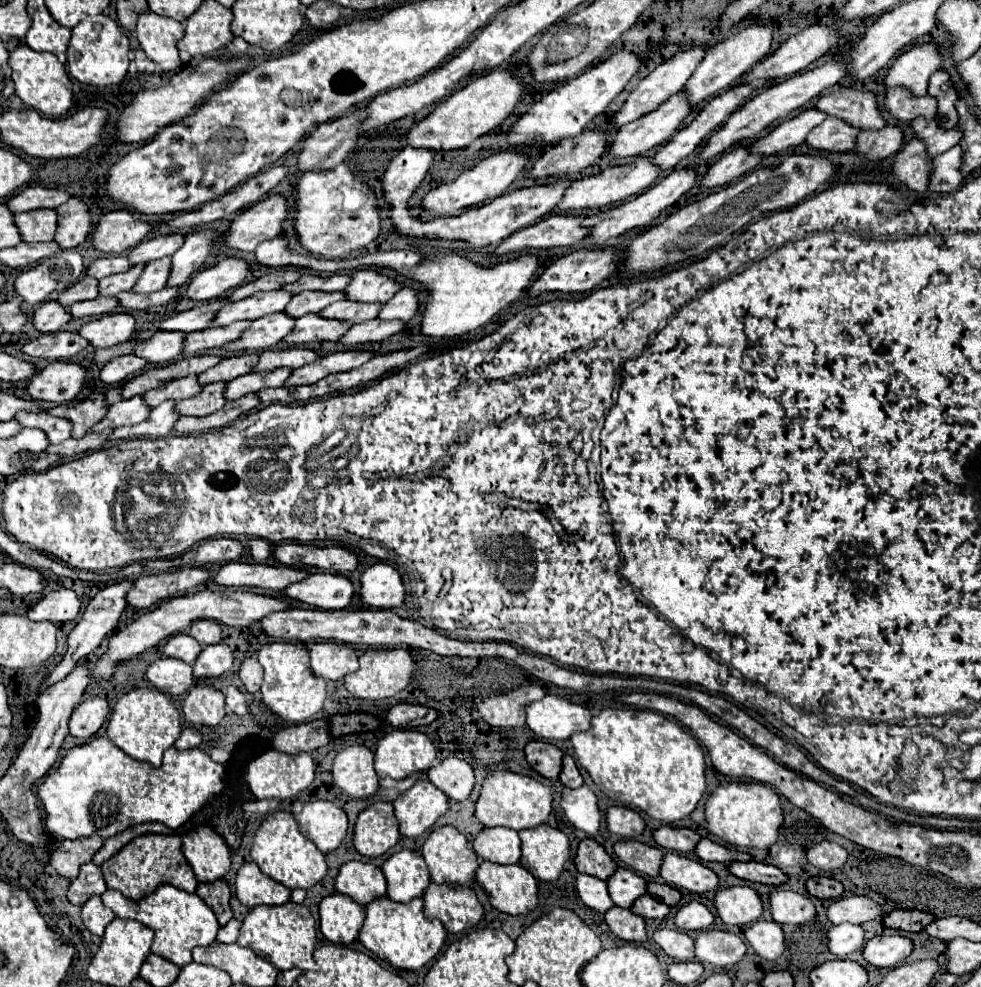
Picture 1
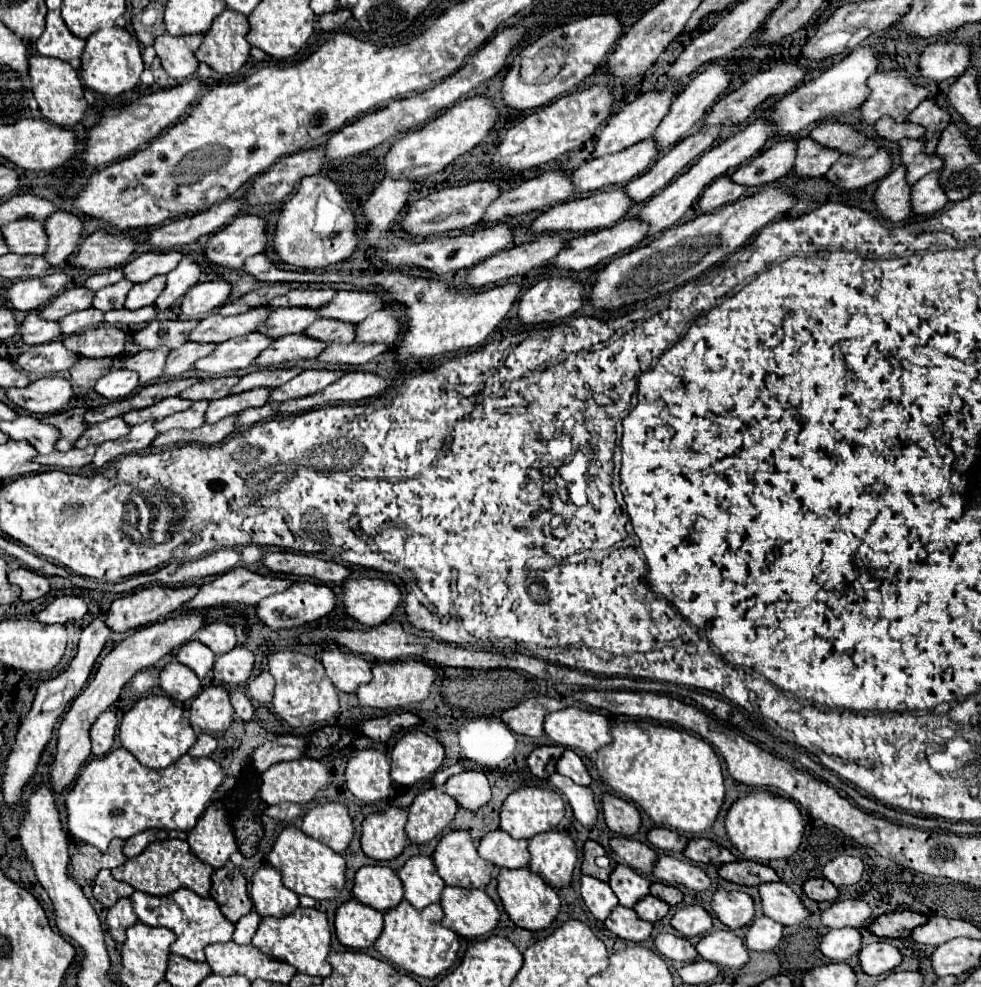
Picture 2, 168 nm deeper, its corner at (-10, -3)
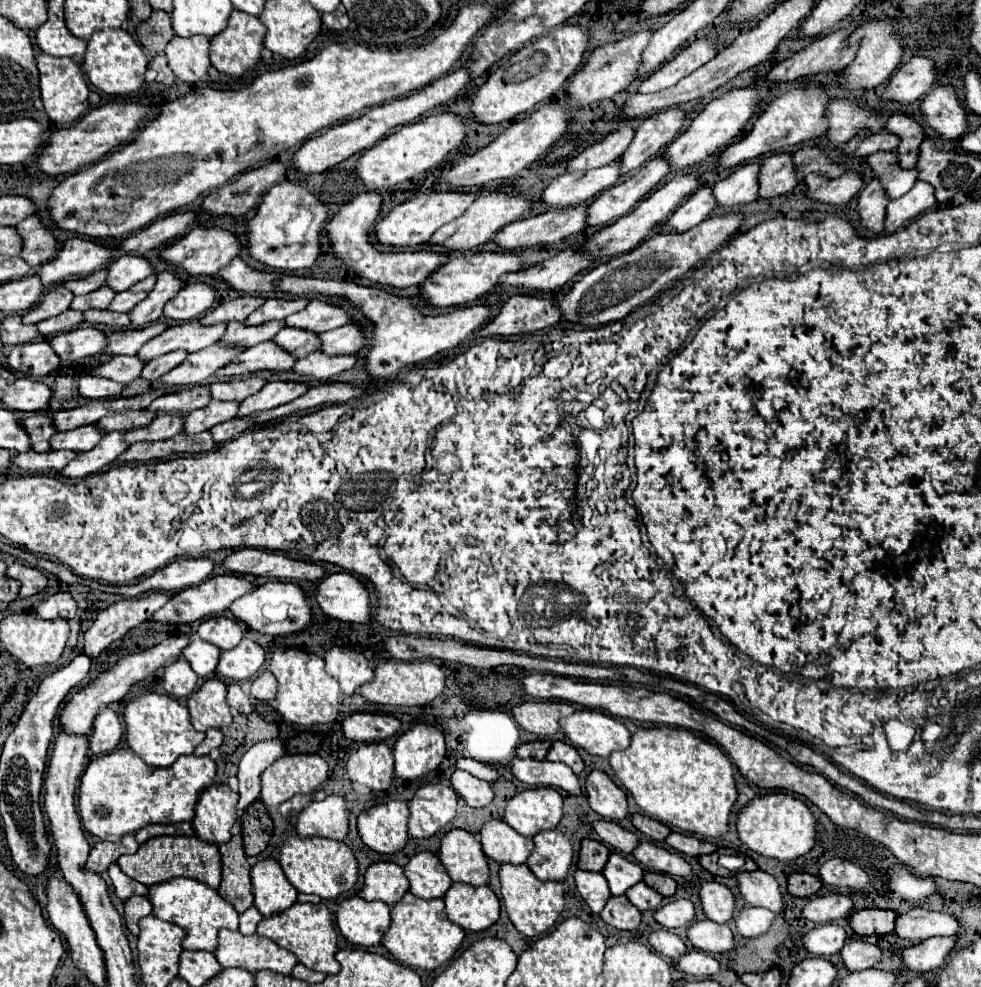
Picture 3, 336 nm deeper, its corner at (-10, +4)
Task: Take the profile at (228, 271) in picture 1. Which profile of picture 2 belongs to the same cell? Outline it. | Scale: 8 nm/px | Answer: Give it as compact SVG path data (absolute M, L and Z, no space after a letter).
M216 280L216 282L200 282L194 284L186 296L180 302L180 312L188 318L194 320L196 314L206 316L214 310L218 310L230 296L230 284L226 284L224 280Z

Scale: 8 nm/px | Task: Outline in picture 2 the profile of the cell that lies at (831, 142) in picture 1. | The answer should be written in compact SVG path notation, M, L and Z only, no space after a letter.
M802 138L798 140L792 174L798 178L820 178L838 160L838 156L838 152L822 148L812 142L812 138Z

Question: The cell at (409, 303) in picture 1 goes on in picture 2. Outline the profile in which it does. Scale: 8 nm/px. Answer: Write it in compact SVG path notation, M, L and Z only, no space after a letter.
M378 310L370 314L366 320L362 320L354 332L356 332L356 342L362 344L394 344L400 336L400 322L392 316L392 310Z

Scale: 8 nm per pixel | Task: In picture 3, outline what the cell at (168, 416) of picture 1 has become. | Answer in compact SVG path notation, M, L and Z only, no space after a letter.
M112 431L106 433L104 439L90 451L86 453L78 453L78 457L74 461L70 461L60 473L64 477L72 477L72 479L82 479L88 473L98 473L102 467L106 467L108 463L112 463L114 459L118 459L130 445L124 439L124 431Z

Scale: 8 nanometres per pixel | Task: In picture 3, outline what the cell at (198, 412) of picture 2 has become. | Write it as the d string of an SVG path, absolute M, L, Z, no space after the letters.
M158 415L150 425L138 427L134 431L128 431L126 441L136 443L136 441L156 441L156 439L168 439L174 437L176 433L182 431L186 415Z

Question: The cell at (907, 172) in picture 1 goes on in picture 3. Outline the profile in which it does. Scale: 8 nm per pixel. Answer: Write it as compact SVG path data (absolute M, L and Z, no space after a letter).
M872 179L860 193L858 199L858 213L868 229L874 233L880 233L884 229L886 221L886 207L892 199L882 191L882 183L878 179Z

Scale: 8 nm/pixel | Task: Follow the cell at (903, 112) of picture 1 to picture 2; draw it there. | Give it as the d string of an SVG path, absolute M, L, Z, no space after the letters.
M880 118L874 126L876 130L876 136L884 138L884 140L890 140L890 142L898 142L902 138L922 138L922 126L910 126L910 122L902 122L902 124L896 124L892 122L892 118Z

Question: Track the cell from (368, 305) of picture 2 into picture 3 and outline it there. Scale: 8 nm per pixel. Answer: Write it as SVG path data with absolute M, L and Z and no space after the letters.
M312 299L302 311L286 317L284 321L288 327L300 327L314 333L324 333L350 323L350 319L352 317L344 307L332 305L328 301Z

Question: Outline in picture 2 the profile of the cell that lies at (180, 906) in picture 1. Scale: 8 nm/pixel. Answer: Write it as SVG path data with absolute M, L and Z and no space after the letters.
M180 888L166 896L150 896L144 892L134 892L132 904L138 920L144 922L146 926L164 926L172 930L178 936L178 940L172 944L172 954L184 956L188 960L204 962L206 960L204 948L208 944L230 942L234 934L234 924L220 912L218 904L212 898L202 898L188 888Z

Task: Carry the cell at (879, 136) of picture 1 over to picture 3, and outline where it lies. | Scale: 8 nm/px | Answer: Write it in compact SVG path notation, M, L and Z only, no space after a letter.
M820 171L810 173L804 179L808 191L806 195L818 201L826 201L832 205L842 205L850 201L862 189L862 175L858 171L846 171L836 179L824 177Z

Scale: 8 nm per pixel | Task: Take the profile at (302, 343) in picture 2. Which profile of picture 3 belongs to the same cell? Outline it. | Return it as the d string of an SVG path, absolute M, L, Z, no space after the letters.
M266 341L266 343L258 343L254 347L248 347L244 353L240 353L238 357L234 357L222 371L218 371L218 375L246 375L246 373L254 373L254 371L278 371L278 369L292 369L296 363L294 355L290 355L290 351L282 351L282 347L278 347L274 341Z

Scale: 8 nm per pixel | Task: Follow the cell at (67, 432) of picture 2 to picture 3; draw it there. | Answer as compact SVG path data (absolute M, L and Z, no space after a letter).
M16 411L16 419L24 425L28 435L32 437L34 451L50 451L50 439L52 435L58 433L50 415L32 415L24 411Z

